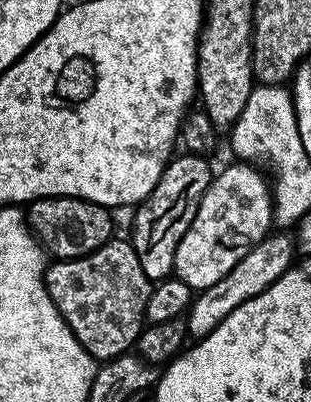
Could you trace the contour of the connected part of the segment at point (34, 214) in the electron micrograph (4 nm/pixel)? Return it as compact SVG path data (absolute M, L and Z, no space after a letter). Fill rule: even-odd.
M66 195L34 199L27 207L27 222L36 235L37 242L50 256L57 259L78 259L114 238L113 219L109 215L112 215L110 208Z

